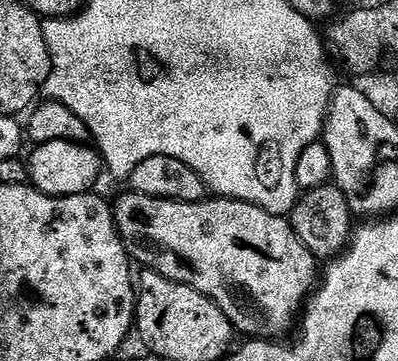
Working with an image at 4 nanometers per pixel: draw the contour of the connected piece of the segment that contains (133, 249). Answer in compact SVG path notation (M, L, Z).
M130 191L124 193L124 197L113 205L115 226L127 248L127 256L136 266L143 265L139 267L165 275L165 279L170 281L185 283L201 291L201 295L213 299L213 303L225 311L236 334L244 338L286 338L283 336L291 327L294 328L301 308L321 277L320 262L309 251L309 247L301 243L286 216L270 213L244 201L233 201L229 197L177 203Z

